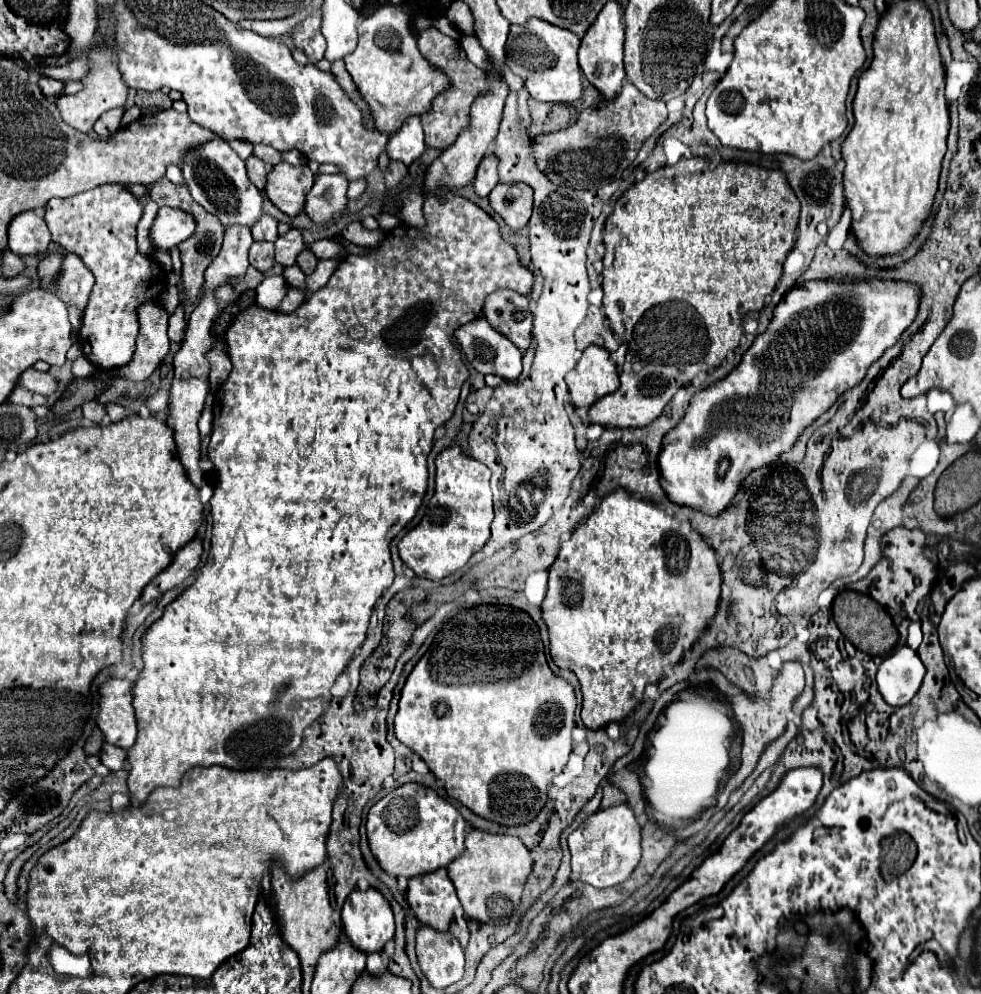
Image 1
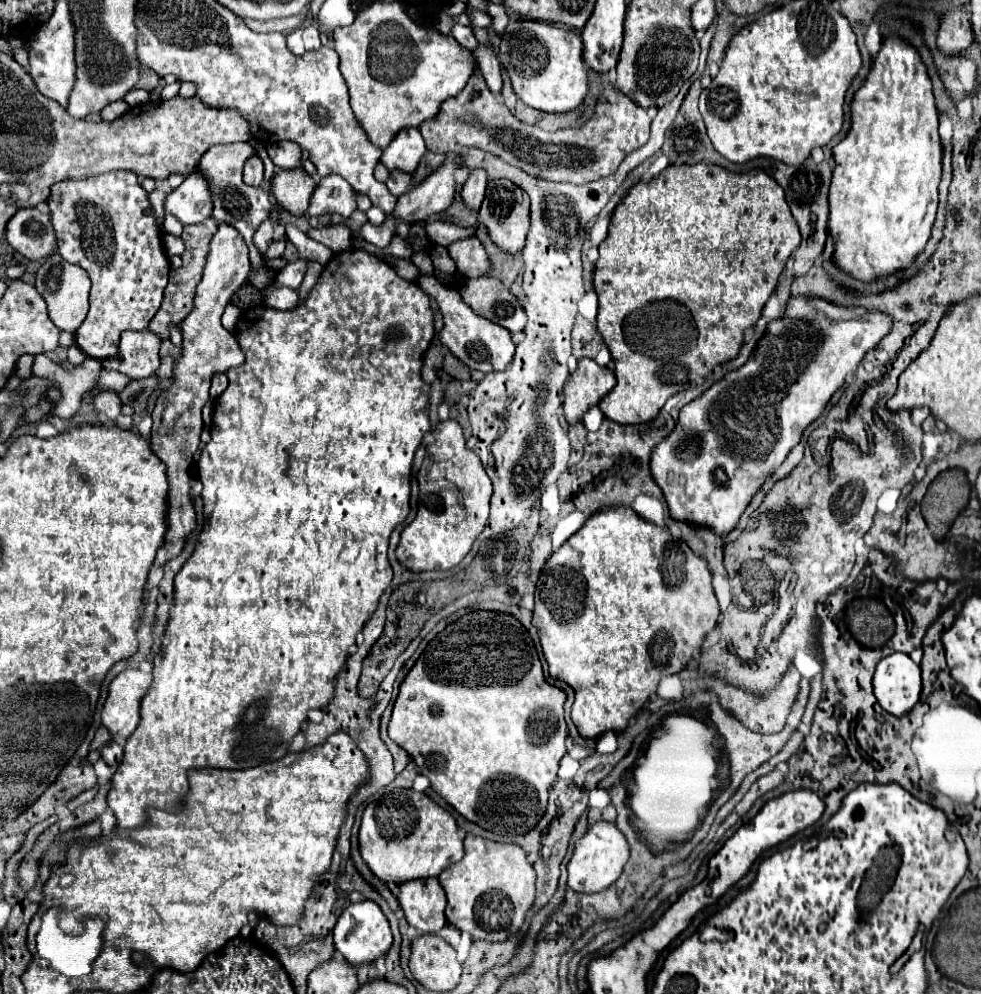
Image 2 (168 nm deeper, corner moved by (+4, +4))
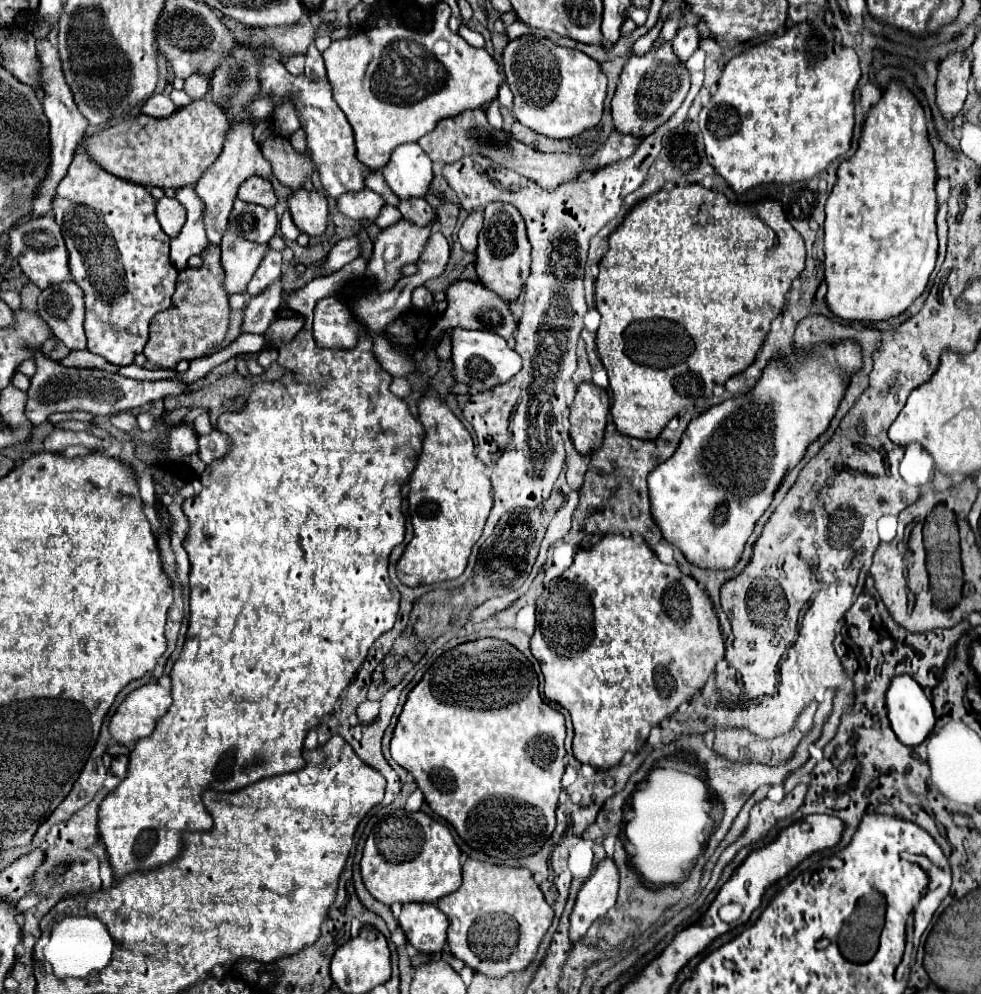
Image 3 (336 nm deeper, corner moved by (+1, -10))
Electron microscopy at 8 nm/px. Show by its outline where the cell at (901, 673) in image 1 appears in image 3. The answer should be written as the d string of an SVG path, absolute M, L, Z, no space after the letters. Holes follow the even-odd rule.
M895 676L887 690L891 728L905 746L919 746L935 726L935 712L923 688L911 676Z

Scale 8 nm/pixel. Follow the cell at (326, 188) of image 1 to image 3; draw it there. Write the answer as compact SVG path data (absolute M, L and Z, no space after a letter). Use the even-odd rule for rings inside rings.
M363 188L359 192L347 192L337 200L337 208L341 214L353 220L369 220L369 222L377 220L383 204L385 200L371 188Z

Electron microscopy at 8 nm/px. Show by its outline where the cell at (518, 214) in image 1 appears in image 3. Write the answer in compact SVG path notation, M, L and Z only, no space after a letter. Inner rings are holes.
M491 202L485 208L485 224L483 230L479 232L479 248L475 260L479 282L487 286L487 290L495 292L501 300L515 302L529 276L529 264L531 264L531 246L525 234L523 218L519 216L517 208L503 202Z

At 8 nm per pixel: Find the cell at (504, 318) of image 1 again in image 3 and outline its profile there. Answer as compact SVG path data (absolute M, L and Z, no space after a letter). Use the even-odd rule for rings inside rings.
M457 280L453 282L446 290L447 310L443 312L443 316L436 320L429 332L426 341L427 346L431 346L432 342L443 330L447 328L467 328L467 330L487 330L487 332L495 332L499 336L503 336L505 340L513 338L517 322L509 310L509 306L495 296L493 292L489 292L487 288L483 288L479 282L471 282L471 280Z

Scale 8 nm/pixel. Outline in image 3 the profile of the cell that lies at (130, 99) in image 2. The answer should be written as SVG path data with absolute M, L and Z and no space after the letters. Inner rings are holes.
M153 94L143 106L141 112L153 118L165 118L171 116L177 110L177 106L173 104L173 100L167 94Z

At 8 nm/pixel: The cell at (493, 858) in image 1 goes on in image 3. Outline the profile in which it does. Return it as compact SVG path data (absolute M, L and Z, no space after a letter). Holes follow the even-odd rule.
M471 858L463 864L461 888L439 900L437 908L449 920L447 944L451 954L489 978L503 978L509 972L525 970L553 922L553 908L545 902L527 868L497 866Z

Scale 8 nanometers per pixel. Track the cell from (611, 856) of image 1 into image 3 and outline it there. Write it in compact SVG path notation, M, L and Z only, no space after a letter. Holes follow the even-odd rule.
M605 858L597 864L595 872L589 876L589 880L581 886L577 894L575 908L571 912L571 924L569 924L569 938L575 942L583 938L589 930L589 926L605 916L609 908L615 906L617 900L617 888L619 888L619 870L615 868L615 862L611 858Z

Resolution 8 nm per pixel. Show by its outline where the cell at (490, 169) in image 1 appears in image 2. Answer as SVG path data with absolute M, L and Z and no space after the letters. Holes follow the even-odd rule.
M476 168L470 172L462 188L462 200L468 208L480 208L486 192L486 182L488 182L488 174L482 168Z

